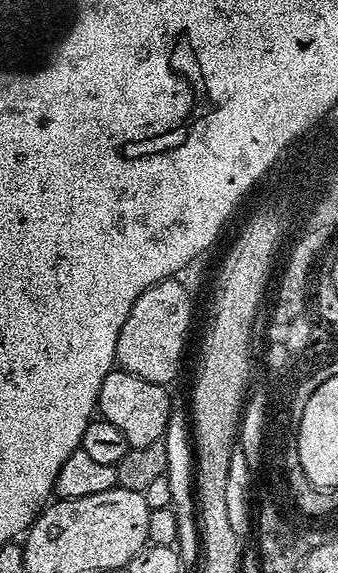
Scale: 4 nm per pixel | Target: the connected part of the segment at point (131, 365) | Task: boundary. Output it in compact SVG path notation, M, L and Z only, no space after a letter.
M173 278L161 280L145 290L136 299L119 332L119 342L116 343L118 367L144 381L170 385L181 366L183 348L191 324L191 298L192 293Z

